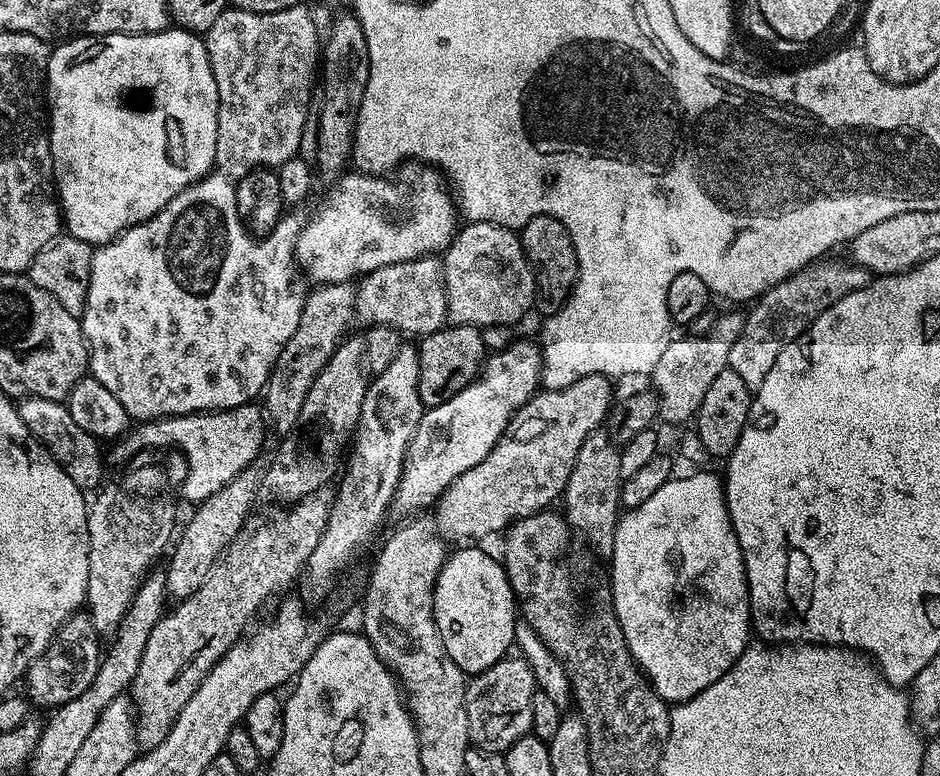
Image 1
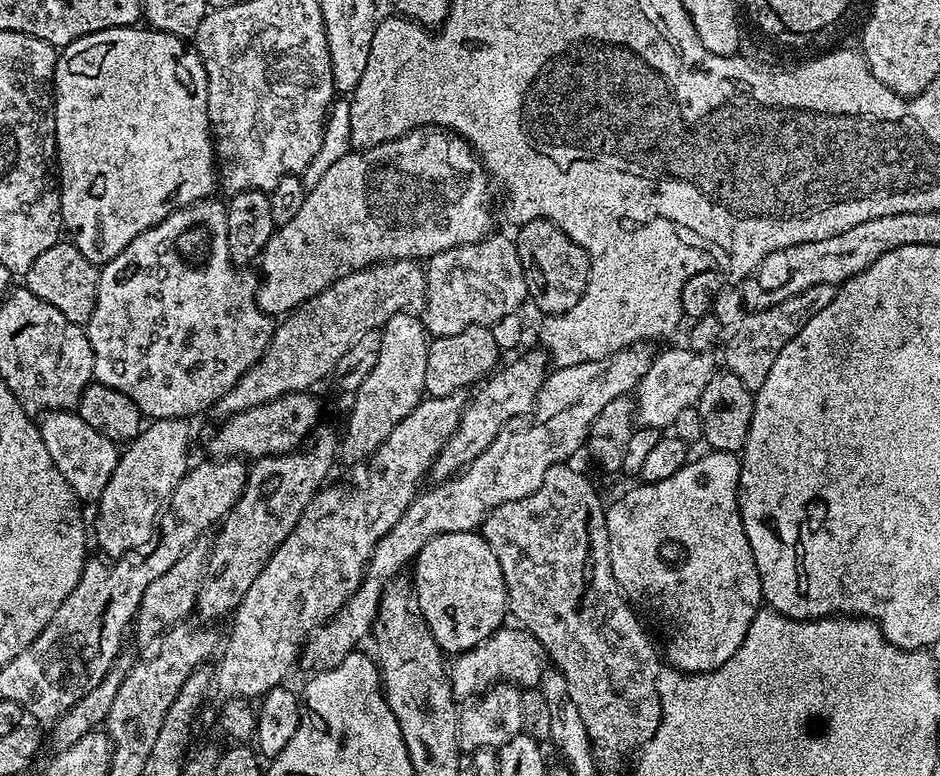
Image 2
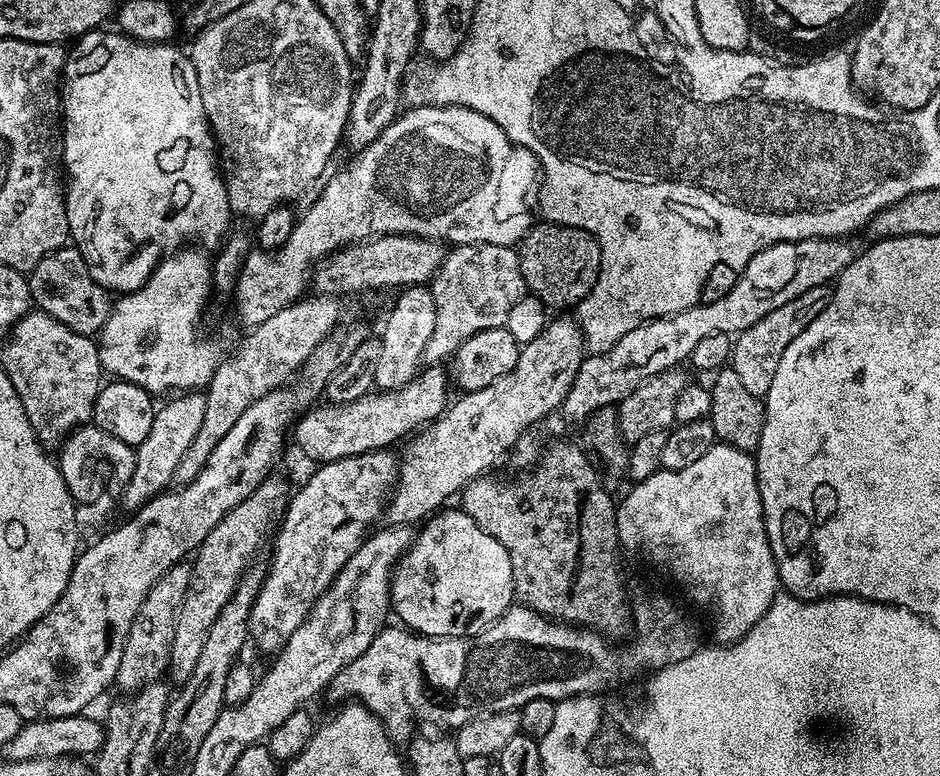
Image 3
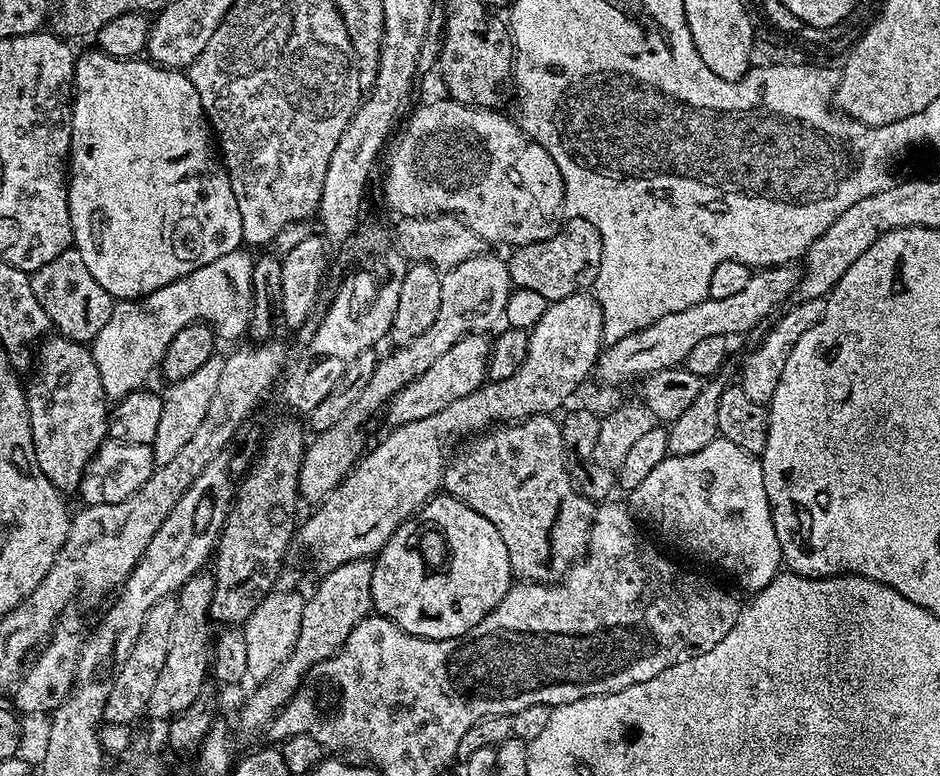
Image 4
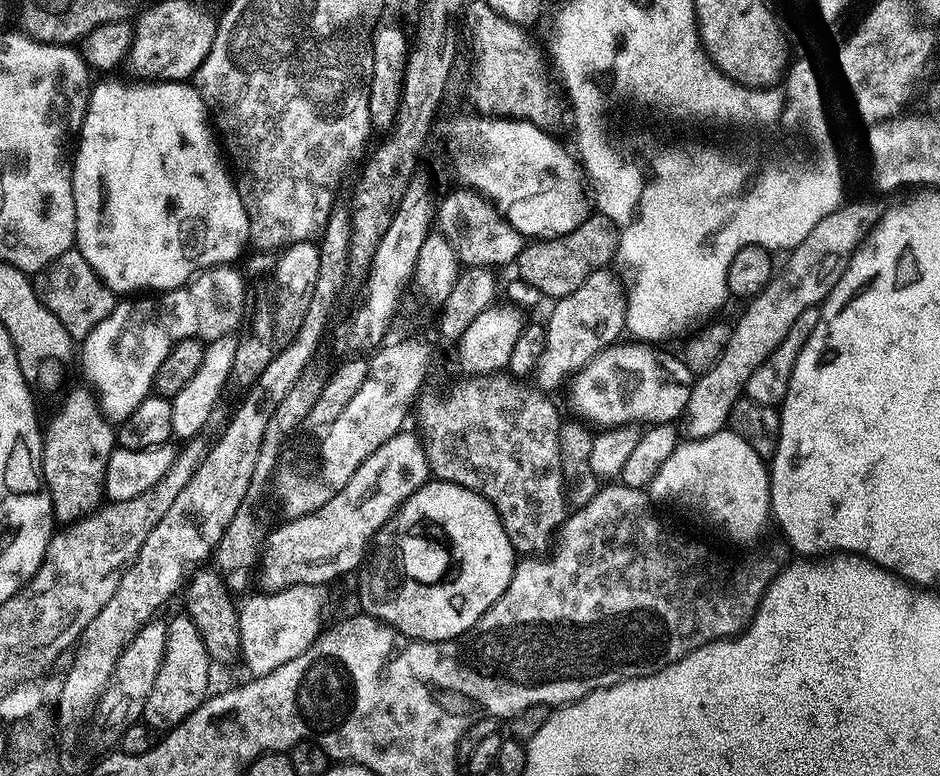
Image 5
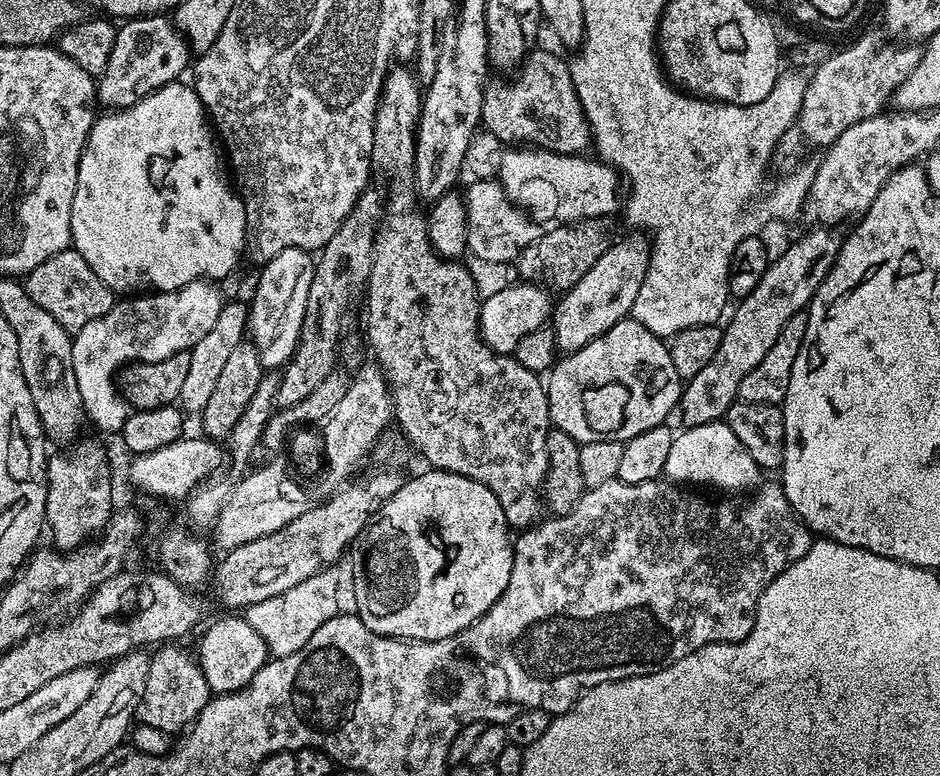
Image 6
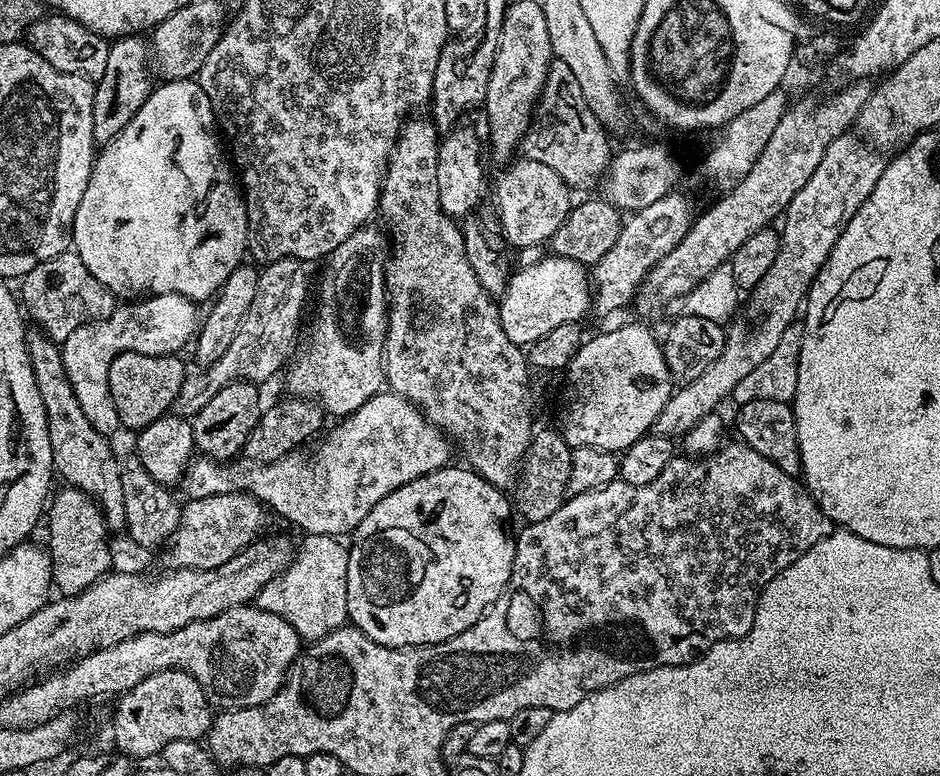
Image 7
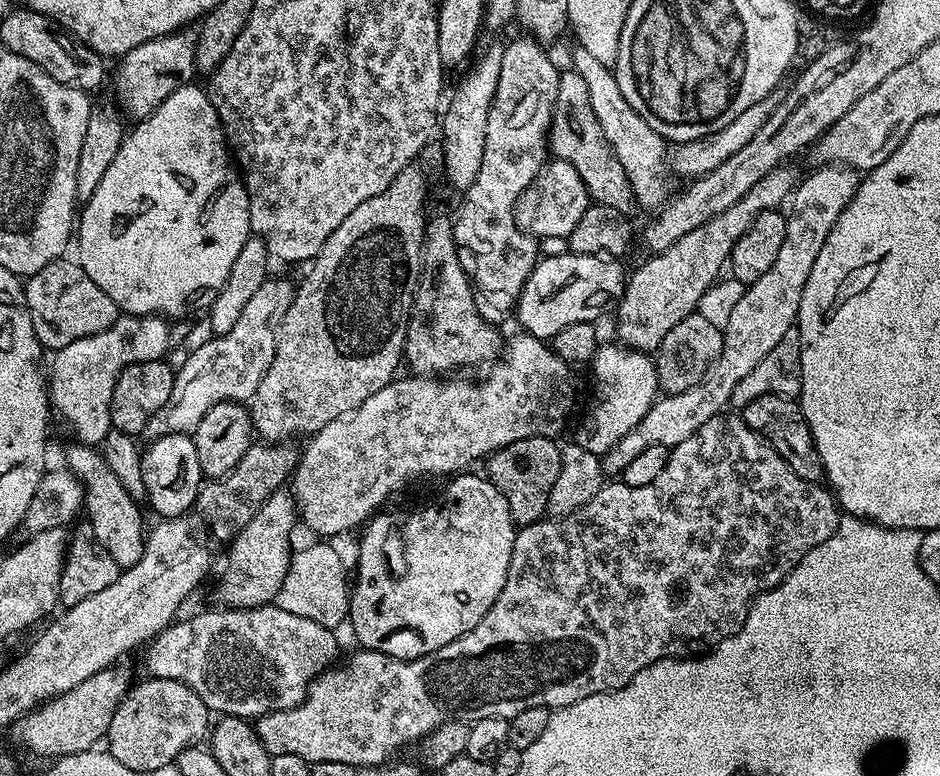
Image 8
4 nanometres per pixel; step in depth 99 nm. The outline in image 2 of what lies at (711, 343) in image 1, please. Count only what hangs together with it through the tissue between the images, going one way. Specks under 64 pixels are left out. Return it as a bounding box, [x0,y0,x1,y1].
[634,346,718,430]

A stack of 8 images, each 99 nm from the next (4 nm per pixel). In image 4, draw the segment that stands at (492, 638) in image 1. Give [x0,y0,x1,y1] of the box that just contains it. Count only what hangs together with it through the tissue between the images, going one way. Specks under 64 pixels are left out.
[370,494,514,640]

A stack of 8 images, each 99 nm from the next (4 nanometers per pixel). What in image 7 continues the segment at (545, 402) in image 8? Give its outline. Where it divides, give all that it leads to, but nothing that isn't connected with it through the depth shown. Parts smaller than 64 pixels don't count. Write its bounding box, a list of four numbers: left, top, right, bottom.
[182,390,450,538]

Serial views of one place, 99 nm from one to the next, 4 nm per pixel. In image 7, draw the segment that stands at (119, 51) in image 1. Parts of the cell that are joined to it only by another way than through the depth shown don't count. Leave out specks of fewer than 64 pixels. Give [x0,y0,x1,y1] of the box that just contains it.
[71,79,248,302]

